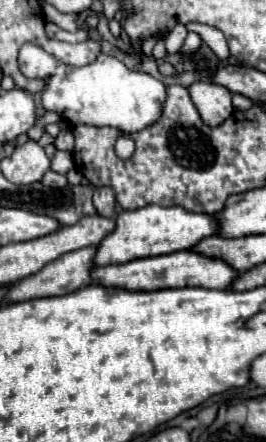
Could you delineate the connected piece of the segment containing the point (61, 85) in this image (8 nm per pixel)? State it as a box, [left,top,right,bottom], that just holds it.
[19,44,165,158]

